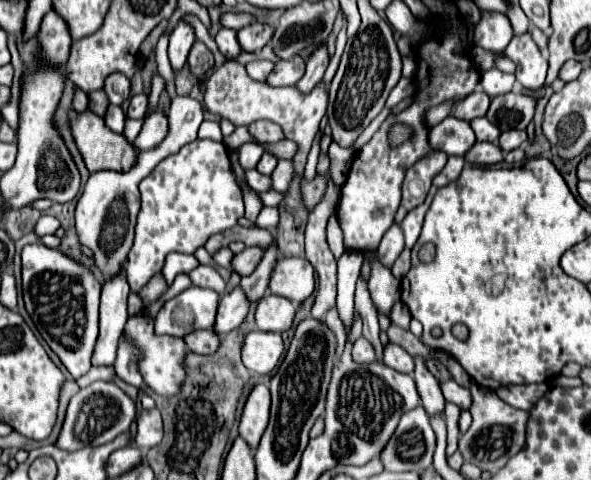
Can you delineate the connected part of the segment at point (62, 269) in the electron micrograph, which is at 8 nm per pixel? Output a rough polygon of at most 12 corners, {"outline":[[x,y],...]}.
{"outline":[[37,242],[23,300],[73,378],[91,370],[101,282]]}

